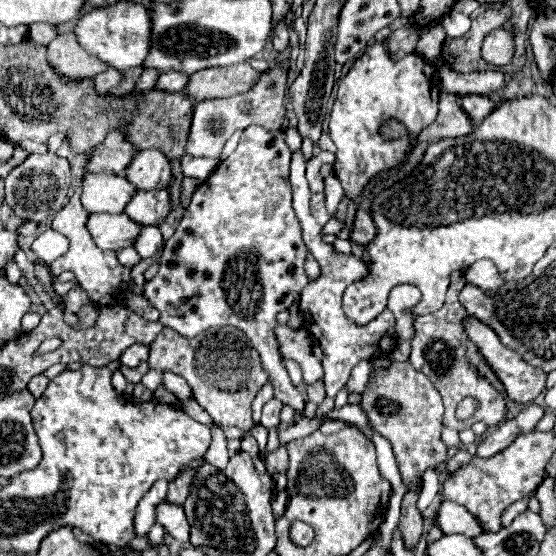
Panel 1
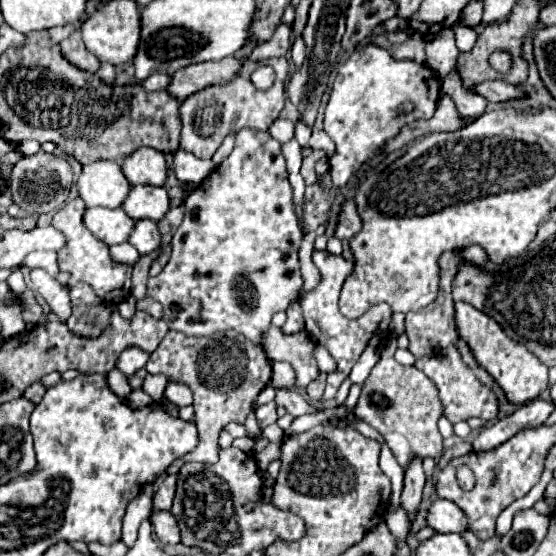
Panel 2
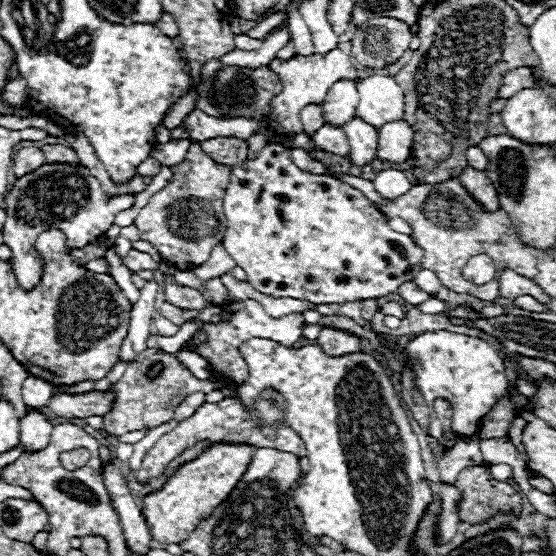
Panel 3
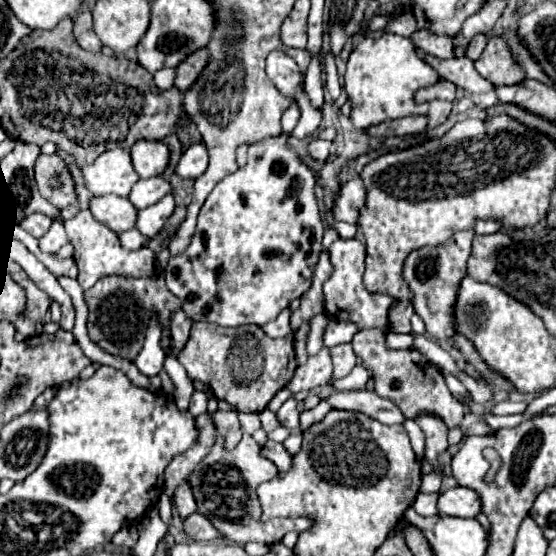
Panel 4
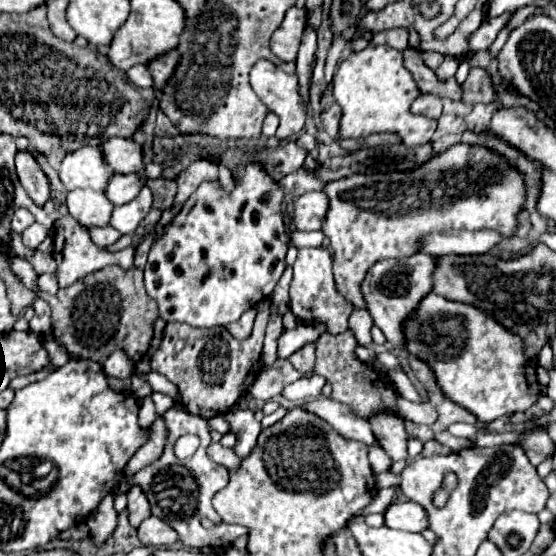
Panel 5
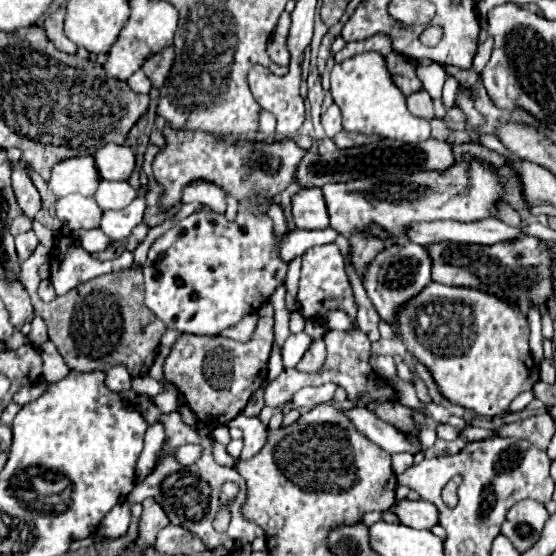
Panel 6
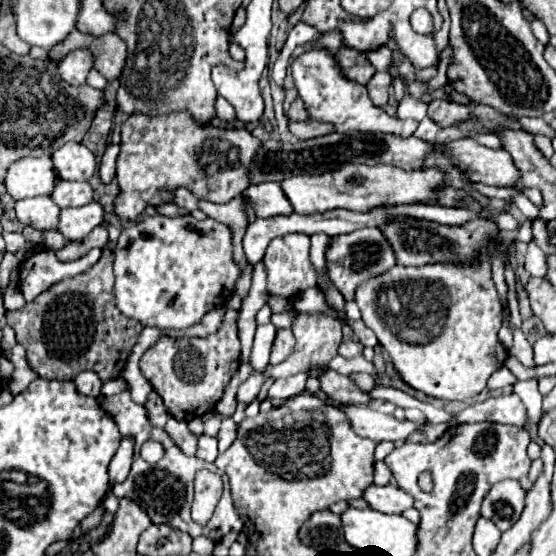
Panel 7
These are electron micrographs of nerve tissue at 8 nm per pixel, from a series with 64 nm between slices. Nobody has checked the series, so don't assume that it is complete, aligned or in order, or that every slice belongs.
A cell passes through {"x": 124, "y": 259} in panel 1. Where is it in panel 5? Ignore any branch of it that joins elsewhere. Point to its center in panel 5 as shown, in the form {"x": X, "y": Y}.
{"x": 104, "y": 236}

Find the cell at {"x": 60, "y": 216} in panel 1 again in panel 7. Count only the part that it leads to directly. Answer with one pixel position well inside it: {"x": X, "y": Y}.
{"x": 41, "y": 270}

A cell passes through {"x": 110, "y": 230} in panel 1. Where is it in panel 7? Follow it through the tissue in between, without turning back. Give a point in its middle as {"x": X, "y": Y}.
{"x": 41, "y": 214}

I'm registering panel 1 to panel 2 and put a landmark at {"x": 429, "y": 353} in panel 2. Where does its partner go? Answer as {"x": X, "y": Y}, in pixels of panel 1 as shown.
{"x": 427, "y": 356}

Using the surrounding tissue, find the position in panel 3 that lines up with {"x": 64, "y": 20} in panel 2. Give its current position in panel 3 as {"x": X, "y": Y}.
{"x": 542, "y": 72}

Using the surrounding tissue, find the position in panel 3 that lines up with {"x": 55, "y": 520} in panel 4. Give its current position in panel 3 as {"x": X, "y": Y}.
{"x": 40, "y": 20}

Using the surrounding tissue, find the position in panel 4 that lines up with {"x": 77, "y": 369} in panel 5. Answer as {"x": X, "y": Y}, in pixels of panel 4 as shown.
{"x": 108, "y": 373}

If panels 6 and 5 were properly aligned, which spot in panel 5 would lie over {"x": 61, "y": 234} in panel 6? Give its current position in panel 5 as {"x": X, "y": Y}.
{"x": 65, "y": 227}

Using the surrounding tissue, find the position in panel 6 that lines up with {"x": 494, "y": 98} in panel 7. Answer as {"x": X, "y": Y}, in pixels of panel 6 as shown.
{"x": 532, "y": 116}

